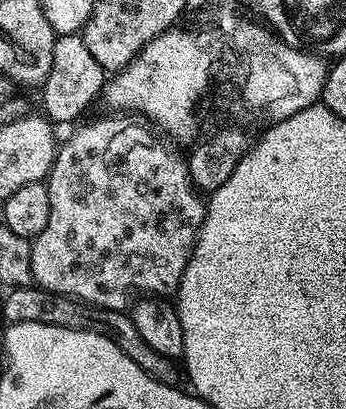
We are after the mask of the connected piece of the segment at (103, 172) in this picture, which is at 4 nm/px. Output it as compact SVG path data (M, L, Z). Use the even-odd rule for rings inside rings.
M122 118L126 120L96 120L92 124L86 124L79 132L74 132L66 140L66 145L57 149L54 164L50 167L50 175L45 181L46 189L50 195L50 209L48 210L48 226L40 230L40 234L34 237L30 251L30 274L33 283L37 287L55 292L61 296L72 296L76 300L87 304L93 304L95 308L101 308L108 312L122 312L127 307L126 299L130 291L135 288L138 294L153 294L158 298L166 298L177 293L178 283L184 274L186 264L190 261L190 255L194 249L194 243L198 237L198 231L202 220L206 217L206 205L203 197L195 190L190 181L188 166L183 157L169 152L152 133L145 123L134 118Z

